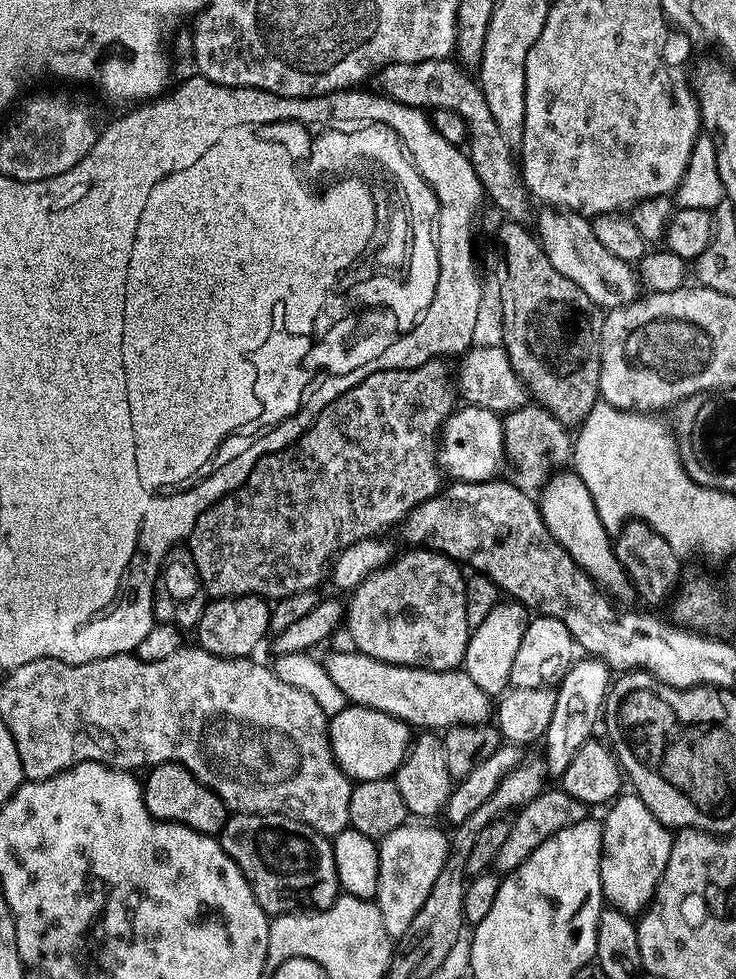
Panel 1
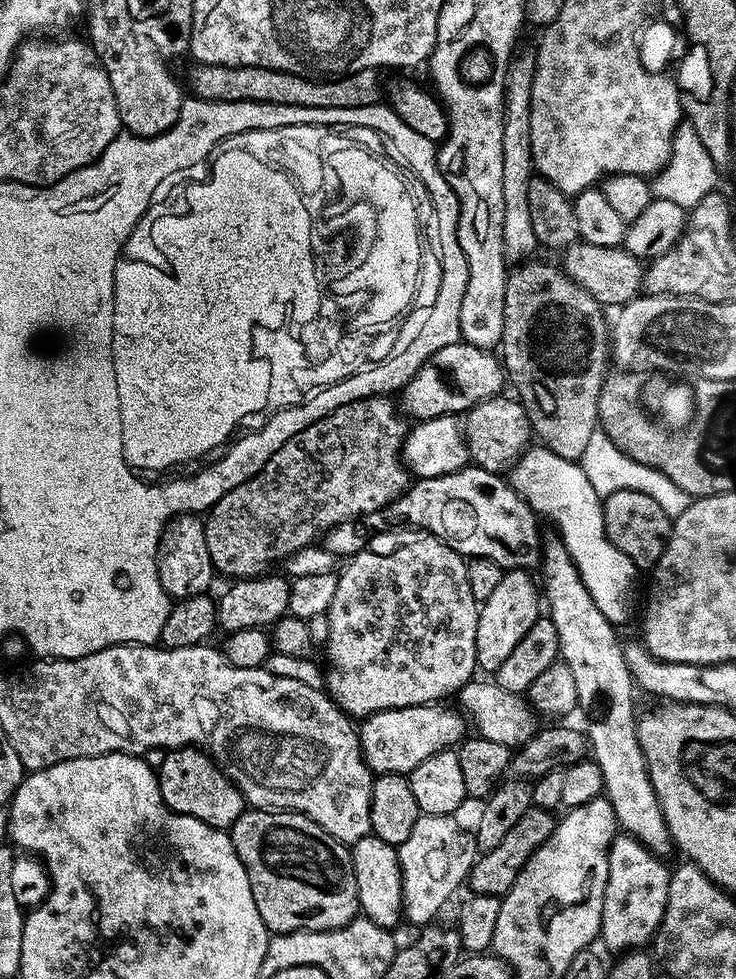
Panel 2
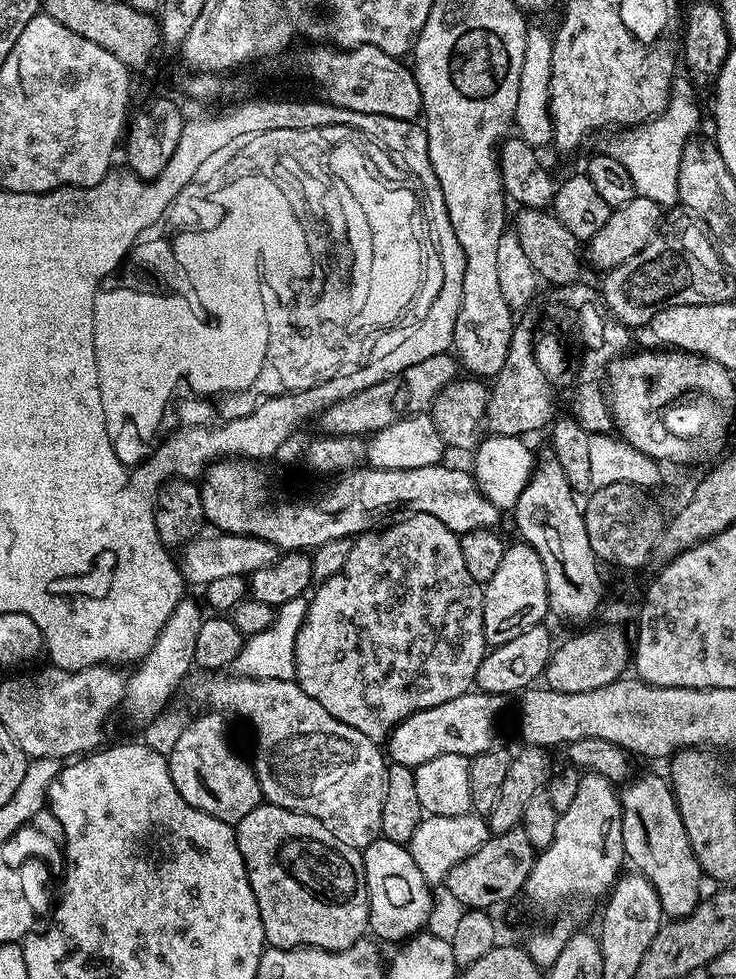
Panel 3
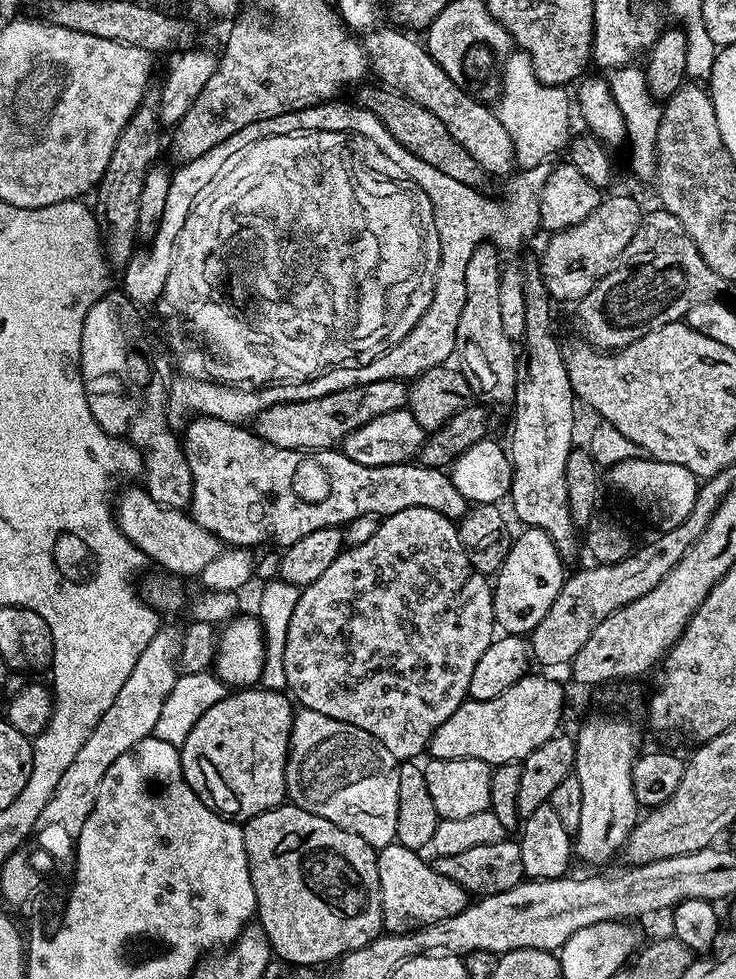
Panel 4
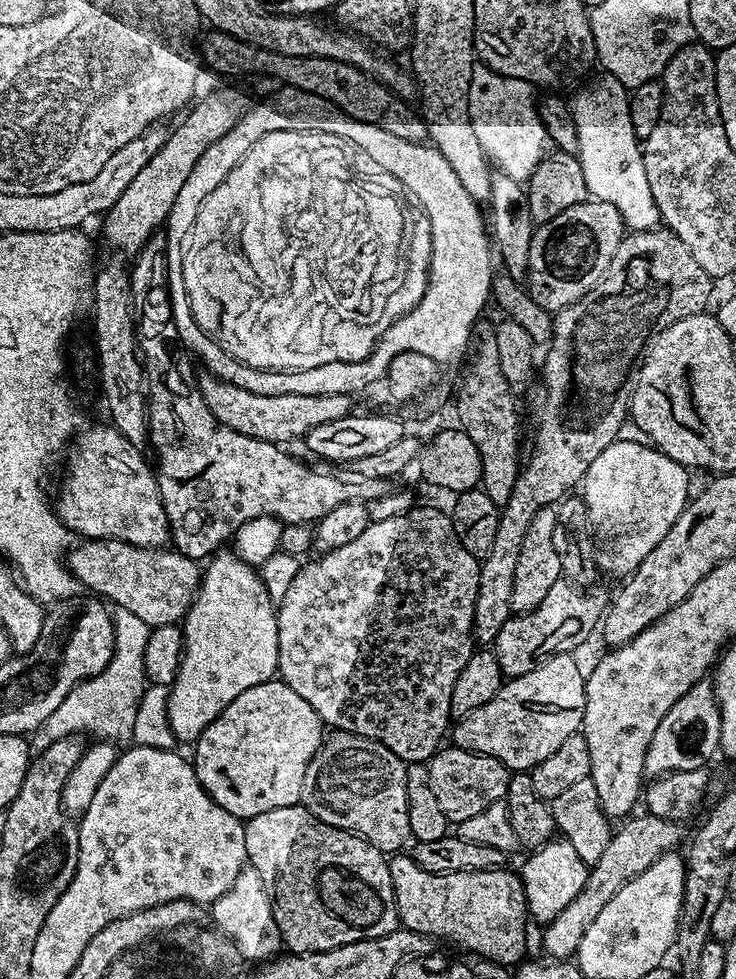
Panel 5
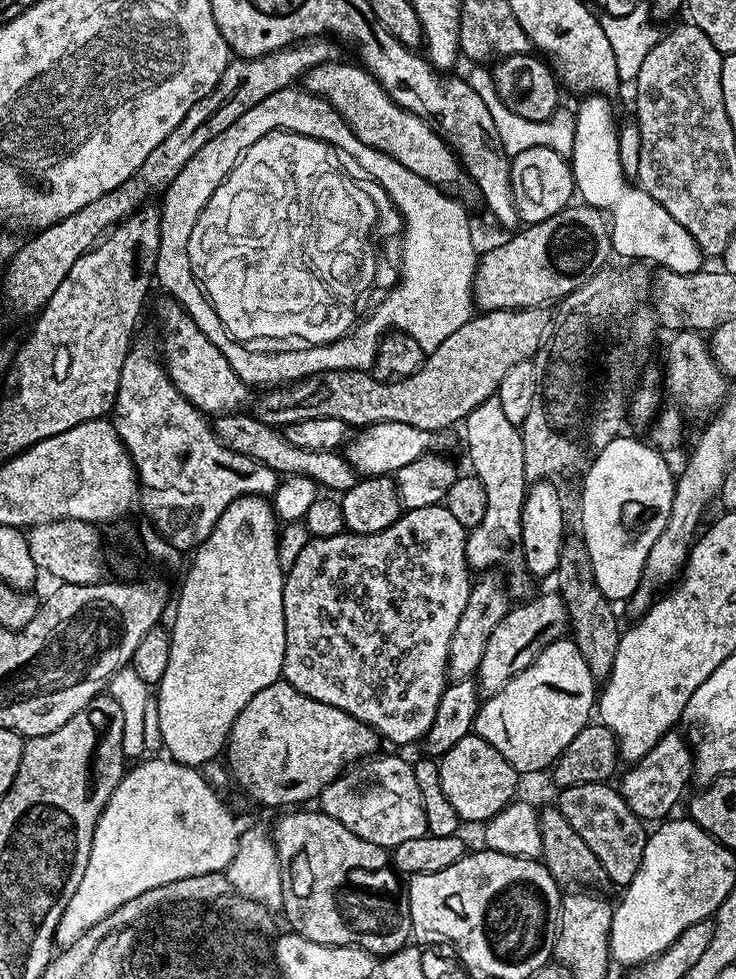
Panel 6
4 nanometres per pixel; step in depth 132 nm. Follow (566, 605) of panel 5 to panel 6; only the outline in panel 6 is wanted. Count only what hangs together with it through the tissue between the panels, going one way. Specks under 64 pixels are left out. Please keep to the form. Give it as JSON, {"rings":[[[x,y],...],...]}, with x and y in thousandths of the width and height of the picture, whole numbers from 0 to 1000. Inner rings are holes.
{"rings":[[[746,603],[740,609],[728,609],[713,617],[692,620],[688,631],[677,635],[671,648],[666,648],[666,657],[660,659],[660,668],[655,672],[655,680],[645,688],[645,696],[659,712],[677,709],[693,693],[709,688],[715,680],[742,664],[755,654],[768,653],[773,645],[772,624],[766,618],[766,612],[754,604]]]}

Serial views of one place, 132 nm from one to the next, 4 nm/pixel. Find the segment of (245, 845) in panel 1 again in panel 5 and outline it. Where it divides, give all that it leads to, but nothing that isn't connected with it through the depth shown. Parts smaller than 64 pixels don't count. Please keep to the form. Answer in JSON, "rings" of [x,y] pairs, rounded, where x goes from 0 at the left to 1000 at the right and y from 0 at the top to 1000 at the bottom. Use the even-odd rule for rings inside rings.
{"rings":[[[408,821],[399,823],[383,823],[378,827],[361,827],[361,831],[351,831],[342,838],[332,842],[332,855],[334,856],[336,882],[351,893],[356,895],[356,901],[364,906],[370,917],[370,928],[372,930],[372,942],[378,942],[380,959],[387,969],[402,972],[401,974],[428,974],[431,972],[447,972],[455,968],[462,968],[466,964],[480,964],[492,962],[503,958],[519,958],[524,954],[539,951],[541,937],[538,934],[538,918],[535,917],[535,901],[530,897],[527,888],[529,875],[500,862],[489,854],[482,854],[480,850],[466,850],[462,846],[448,844],[438,840],[421,827]]]}

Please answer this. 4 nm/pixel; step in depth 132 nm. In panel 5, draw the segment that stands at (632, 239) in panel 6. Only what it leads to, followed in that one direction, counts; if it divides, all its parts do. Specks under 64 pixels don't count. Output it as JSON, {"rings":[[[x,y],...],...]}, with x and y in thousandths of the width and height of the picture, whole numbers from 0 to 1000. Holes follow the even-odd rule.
{"rings":[[[815,76],[811,82],[800,81],[792,88],[784,89],[774,99],[774,115],[779,129],[784,131],[785,162],[791,170],[791,178],[796,182],[800,197],[818,206],[829,206],[840,219],[845,219],[849,230],[855,234],[875,237],[879,233],[890,233],[898,228],[897,216],[883,198],[883,186],[878,186],[875,157],[871,144],[861,137],[861,129],[856,125],[855,91],[849,90],[840,80]]]}

